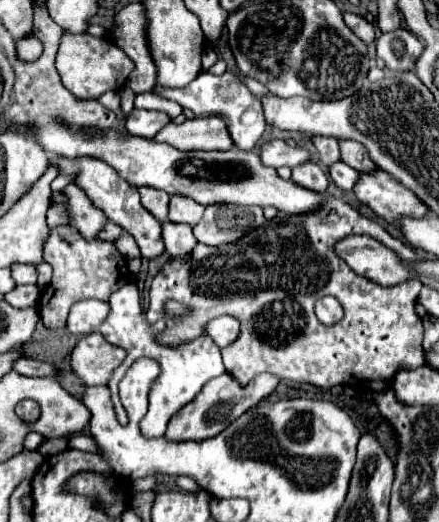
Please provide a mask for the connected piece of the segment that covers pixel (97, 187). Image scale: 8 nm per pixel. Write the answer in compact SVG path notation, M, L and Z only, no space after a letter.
M81 157L81 159L57 159L55 161L59 165L59 169L63 173L73 173L75 175L75 183L87 193L87 197L93 201L95 207L99 207L109 221L117 223L119 227L123 227L127 233L131 233L139 245L141 257L145 259L155 259L159 255L165 253L163 247L163 237L161 237L161 227L163 223L157 221L139 201L139 193L133 185L129 185L125 179L121 179L117 175L117 171L113 171L113 167L109 167L107 163L101 163L101 159L89 159L89 157Z

